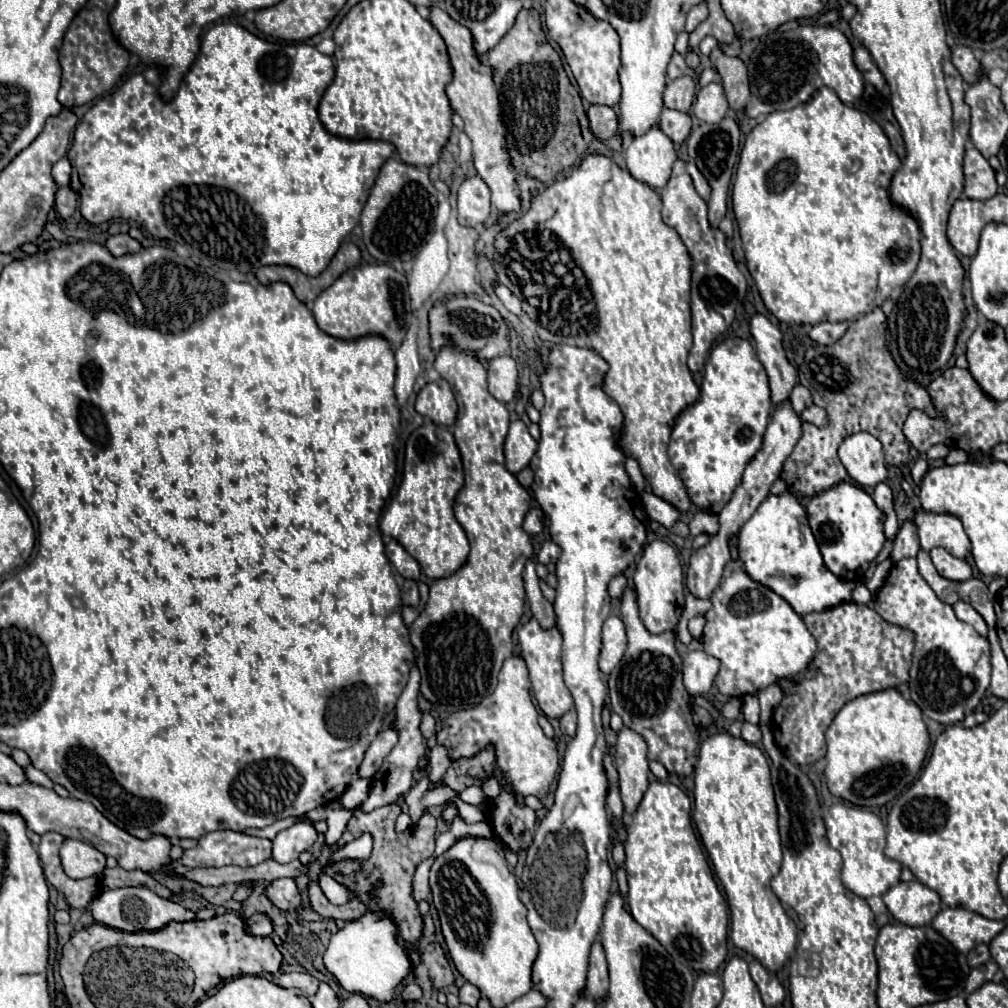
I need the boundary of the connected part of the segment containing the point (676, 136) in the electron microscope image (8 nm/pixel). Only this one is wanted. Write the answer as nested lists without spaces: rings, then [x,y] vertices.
[[[662,109],[662,113],[660,113],[660,129],[674,143],[684,143],[688,133],[690,133],[690,117],[688,117],[688,113],[682,113],[682,111]]]

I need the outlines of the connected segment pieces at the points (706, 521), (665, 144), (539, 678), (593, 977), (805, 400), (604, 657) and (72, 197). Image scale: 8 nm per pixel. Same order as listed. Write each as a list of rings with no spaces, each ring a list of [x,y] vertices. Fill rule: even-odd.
[[[698,511],[696,517],[690,521],[690,531],[692,535],[700,535],[700,533],[708,533],[708,535],[716,535],[719,530],[718,516],[710,511]]]
[[[650,129],[646,135],[628,141],[624,157],[630,175],[652,189],[662,189],[668,183],[672,163],[678,159],[672,141],[660,129]]]
[[[530,619],[526,625],[518,629],[518,641],[522,649],[522,659],[526,661],[526,667],[530,671],[530,681],[532,681],[532,693],[540,705],[540,709],[546,713],[546,717],[560,719],[570,707],[574,707],[574,701],[570,699],[570,691],[564,685],[562,679],[562,661],[560,661],[560,651],[562,651],[562,635],[558,629],[544,631],[540,629],[536,619]]]
[[[594,941],[590,949],[586,991],[588,991],[588,997],[594,1001],[604,999],[608,993],[608,965],[606,965],[604,947],[600,947],[600,941]]]
[[[796,385],[790,393],[790,403],[792,403],[792,409],[796,411],[796,415],[802,415],[802,411],[812,405],[810,391],[804,385]]]
[[[610,615],[602,627],[602,651],[600,651],[600,661],[598,661],[600,671],[608,675],[620,663],[624,651],[626,651],[624,623],[620,617]]]
[[[60,187],[58,193],[56,193],[56,211],[68,219],[78,207],[78,197],[76,193],[70,189],[70,187]]]

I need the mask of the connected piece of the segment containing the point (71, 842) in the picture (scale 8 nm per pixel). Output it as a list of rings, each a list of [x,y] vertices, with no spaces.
[[[66,839],[62,843],[60,861],[70,879],[98,877],[106,865],[106,857],[98,849],[78,839]]]

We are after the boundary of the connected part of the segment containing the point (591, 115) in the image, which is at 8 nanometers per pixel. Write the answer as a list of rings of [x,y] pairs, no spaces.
[[[590,105],[586,115],[588,115],[588,121],[590,121],[590,131],[594,133],[596,139],[606,141],[616,133],[618,117],[610,107],[606,107],[606,105]]]

